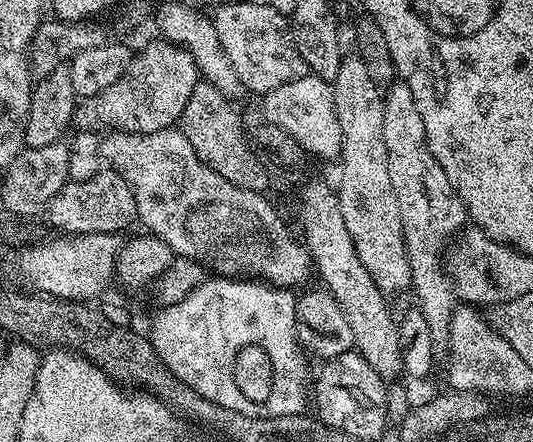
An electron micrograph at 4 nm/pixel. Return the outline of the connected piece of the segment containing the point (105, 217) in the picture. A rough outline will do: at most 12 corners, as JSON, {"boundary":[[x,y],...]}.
{"boundary":[[127,179],[71,180],[45,219],[60,233],[122,233],[136,219]]}

